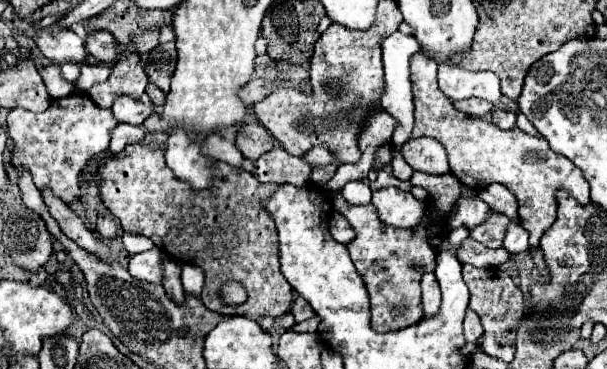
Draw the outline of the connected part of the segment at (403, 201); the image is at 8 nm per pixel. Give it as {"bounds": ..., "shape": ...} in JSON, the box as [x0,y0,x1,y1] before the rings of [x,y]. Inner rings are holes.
{"bounds":[371,186,425,228],"shape":[[[395,186],[373,192],[371,204],[375,206],[383,224],[397,228],[411,228],[419,224],[421,216],[425,214],[425,202],[415,200],[411,192],[403,192]]]}

